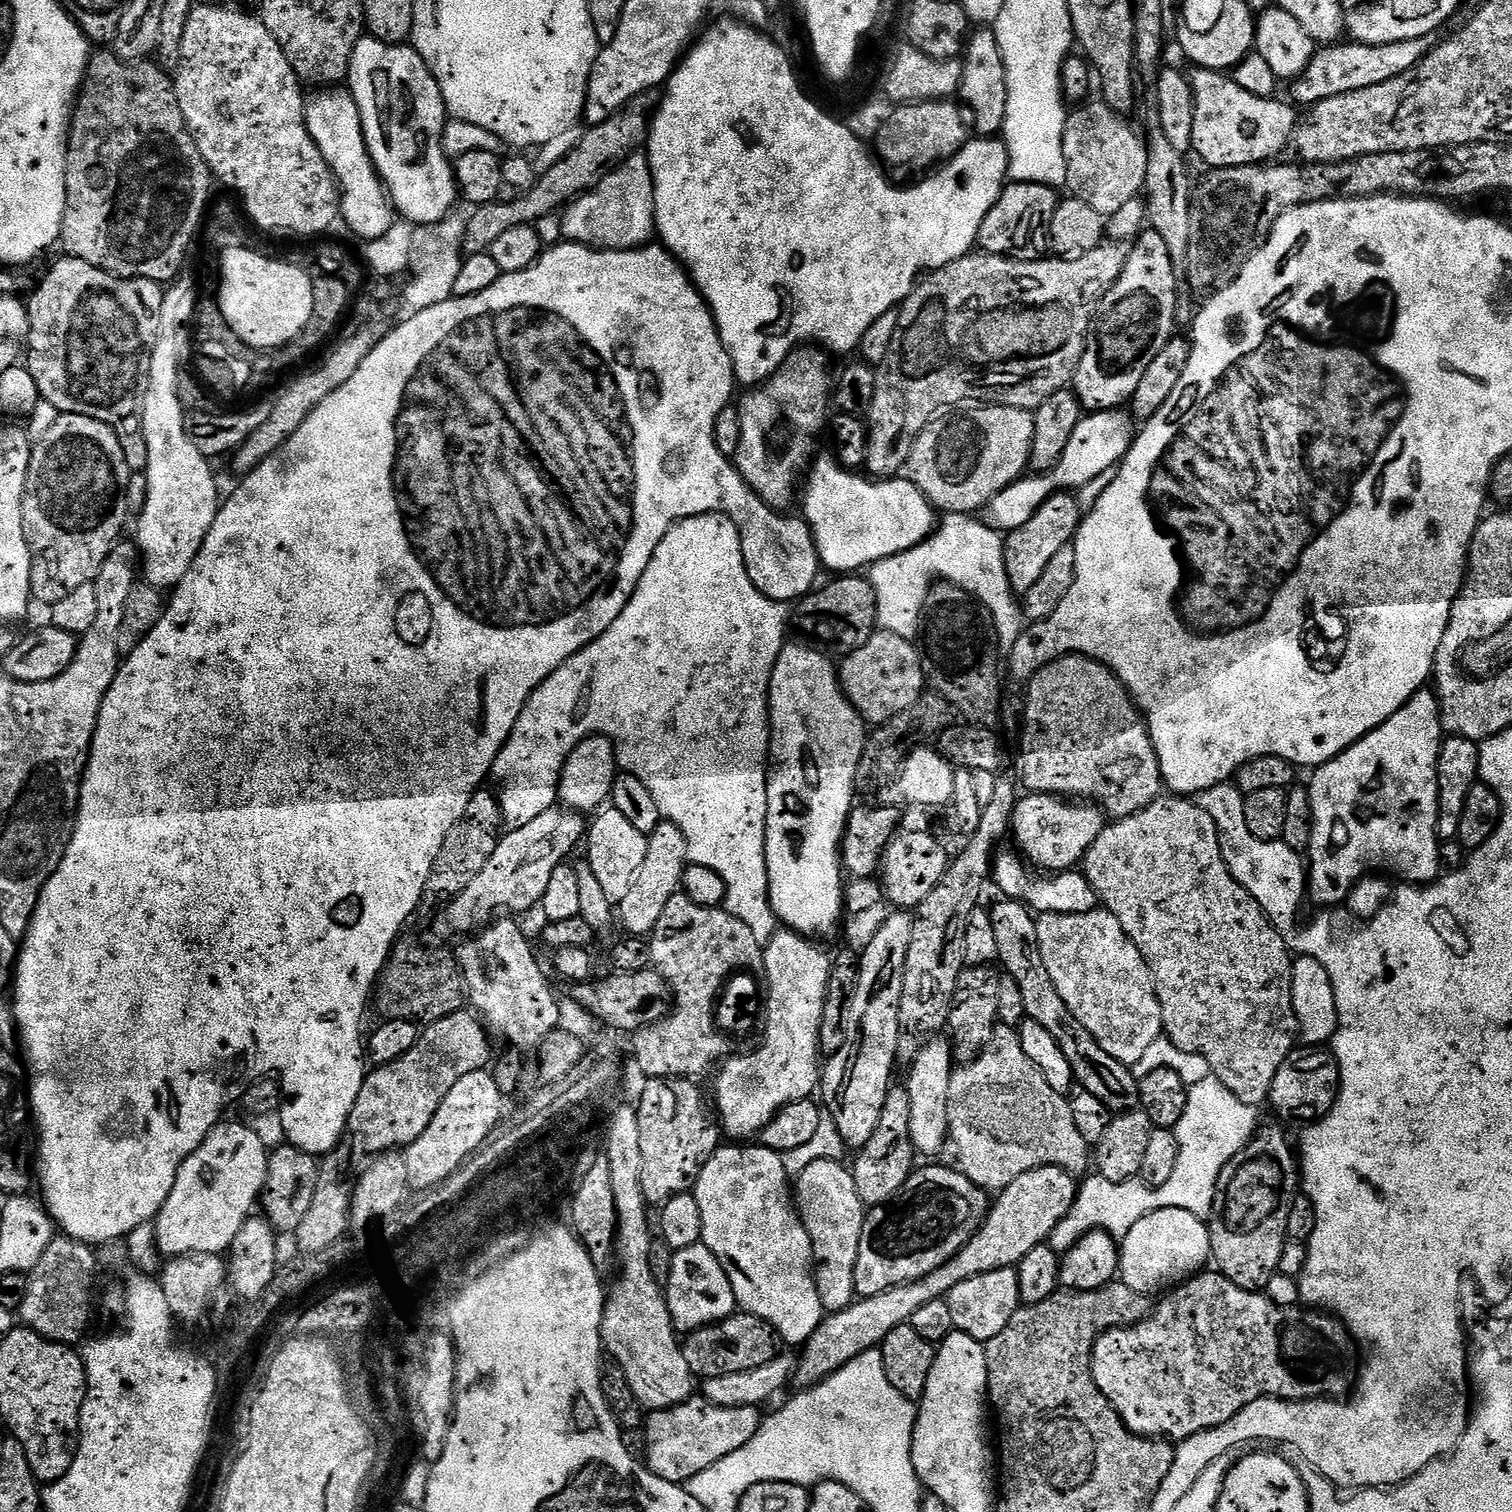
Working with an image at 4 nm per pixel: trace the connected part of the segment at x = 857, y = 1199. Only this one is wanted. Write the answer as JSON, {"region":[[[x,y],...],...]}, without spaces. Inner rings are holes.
{"region":[[[838,1160],[810,1162],[810,1166],[806,1166],[806,1170],[802,1170],[802,1174],[795,1177],[794,1199],[796,1211],[799,1212],[802,1222],[806,1226],[806,1234],[810,1234],[818,1298],[822,1302],[825,1313],[841,1312],[843,1308],[848,1308],[857,1299],[854,1286],[854,1266],[858,1262],[858,1242],[862,1238],[866,1205],[858,1194],[858,1186],[854,1186],[851,1171]]]}

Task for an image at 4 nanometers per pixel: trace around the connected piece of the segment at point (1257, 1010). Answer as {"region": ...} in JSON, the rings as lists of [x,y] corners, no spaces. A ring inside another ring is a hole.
{"region":[[[1161,794],[1146,810],[1138,810],[1138,814],[1130,814],[1123,818],[1113,819],[1105,823],[1102,834],[1094,841],[1094,846],[1084,855],[1082,861],[1084,876],[1094,886],[1096,899],[1118,922],[1122,922],[1122,930],[1138,946],[1142,958],[1148,963],[1152,972],[1152,980],[1156,984],[1158,1002],[1162,1006],[1162,1022],[1164,1023],[1163,1035],[1178,1048],[1178,1050],[1198,1054],[1206,1058],[1209,1063],[1211,1075],[1217,1076],[1238,1098],[1238,1102],[1260,1106],[1272,1094],[1274,1074],[1286,1062],[1286,1058],[1294,1051],[1298,1044],[1299,1023],[1296,1020],[1294,1002],[1292,1001],[1292,967],[1294,956],[1290,951],[1284,935],[1268,920],[1267,914],[1258,906],[1258,902],[1248,891],[1243,888],[1230,874],[1228,863],[1222,858],[1218,830],[1214,826],[1214,818],[1202,810],[1199,802],[1192,798],[1185,798],[1175,794]]]}

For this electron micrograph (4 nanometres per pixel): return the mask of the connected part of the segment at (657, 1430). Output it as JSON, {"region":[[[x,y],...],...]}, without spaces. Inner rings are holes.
{"region":[[[693,1394],[678,1406],[649,1411],[642,1428],[648,1444],[648,1471],[671,1484],[687,1485],[694,1474],[702,1474],[702,1470],[714,1466],[714,1462],[722,1462],[726,1454],[742,1450],[742,1446],[758,1434],[762,1419],[760,1412],[757,1406],[714,1406],[714,1402],[700,1394]]]}

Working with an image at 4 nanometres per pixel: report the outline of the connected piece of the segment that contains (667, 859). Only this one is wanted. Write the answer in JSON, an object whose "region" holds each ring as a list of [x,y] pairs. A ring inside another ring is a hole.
{"region":[[[662,822],[653,832],[647,833],[648,849],[642,870],[634,878],[630,891],[618,906],[618,920],[629,935],[643,937],[649,935],[660,921],[662,911],[670,898],[674,898],[682,888],[684,872],[688,869],[688,847],[686,834],[678,826]]]}

